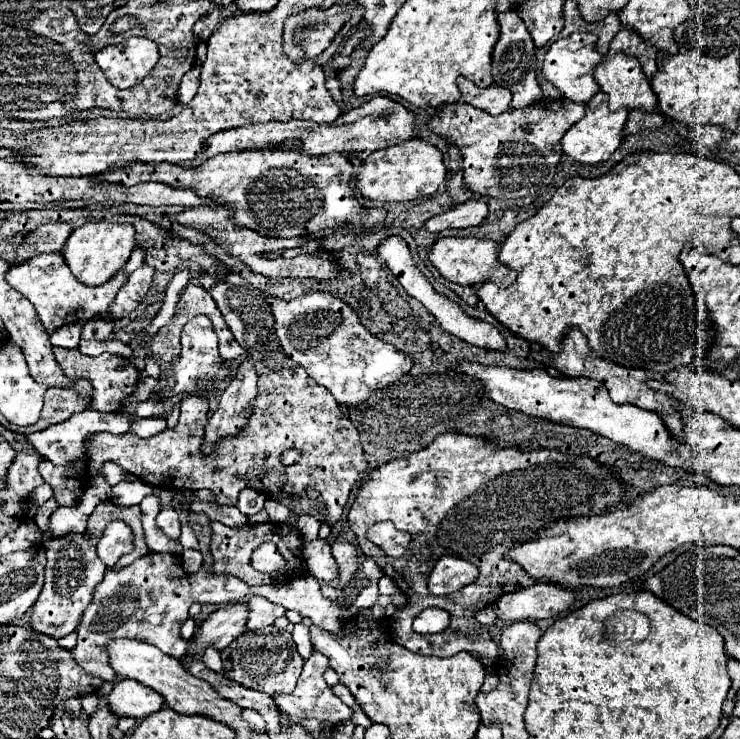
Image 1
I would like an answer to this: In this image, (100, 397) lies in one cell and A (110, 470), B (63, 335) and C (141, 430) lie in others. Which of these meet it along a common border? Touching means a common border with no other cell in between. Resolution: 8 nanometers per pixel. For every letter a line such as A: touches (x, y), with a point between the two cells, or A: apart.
A: apart
B: touches (65, 347)
C: apart

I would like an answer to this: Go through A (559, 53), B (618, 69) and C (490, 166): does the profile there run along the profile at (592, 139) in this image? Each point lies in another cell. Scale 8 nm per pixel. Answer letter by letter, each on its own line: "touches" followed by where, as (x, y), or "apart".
A: touches (593, 97)
B: touches (612, 110)
C: touches (570, 128)

